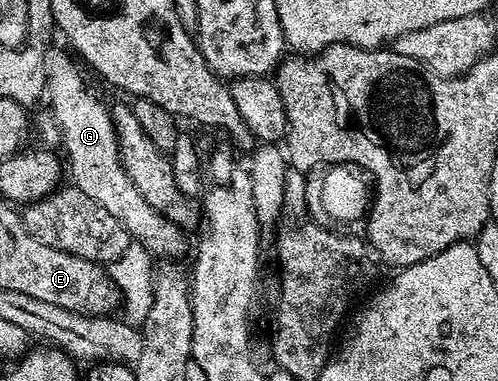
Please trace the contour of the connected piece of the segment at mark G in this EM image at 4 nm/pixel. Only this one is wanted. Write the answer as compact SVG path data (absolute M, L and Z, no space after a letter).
M49 52L44 59L44 84L46 101L52 104L52 117L60 128L60 137L68 152L66 165L72 168L75 188L86 191L94 203L106 207L106 211L122 223L129 238L145 245L149 253L157 258L182 256L188 249L184 242L185 230L146 203L146 199L142 199L142 191L138 191L130 175L126 175L124 164L120 162L120 144L116 138L111 108L107 104L104 106L103 99L94 90L84 86L84 73L79 69L81 66L73 61L64 53Z

